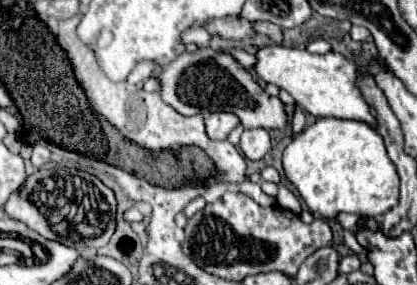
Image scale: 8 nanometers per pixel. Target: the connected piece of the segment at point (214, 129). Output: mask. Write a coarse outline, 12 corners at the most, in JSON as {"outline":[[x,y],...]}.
{"outline":[[205,113],[209,139],[227,139],[241,121],[233,113]]}

